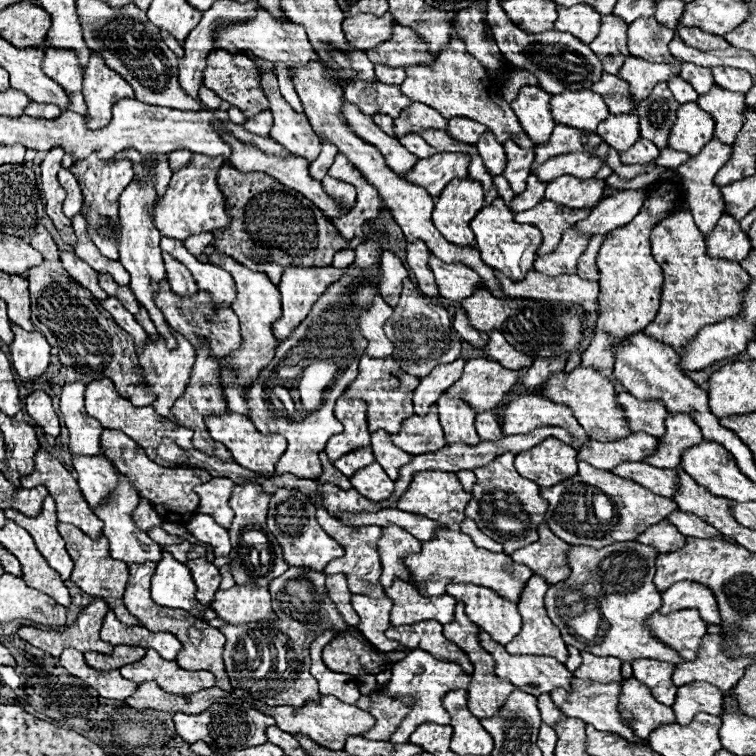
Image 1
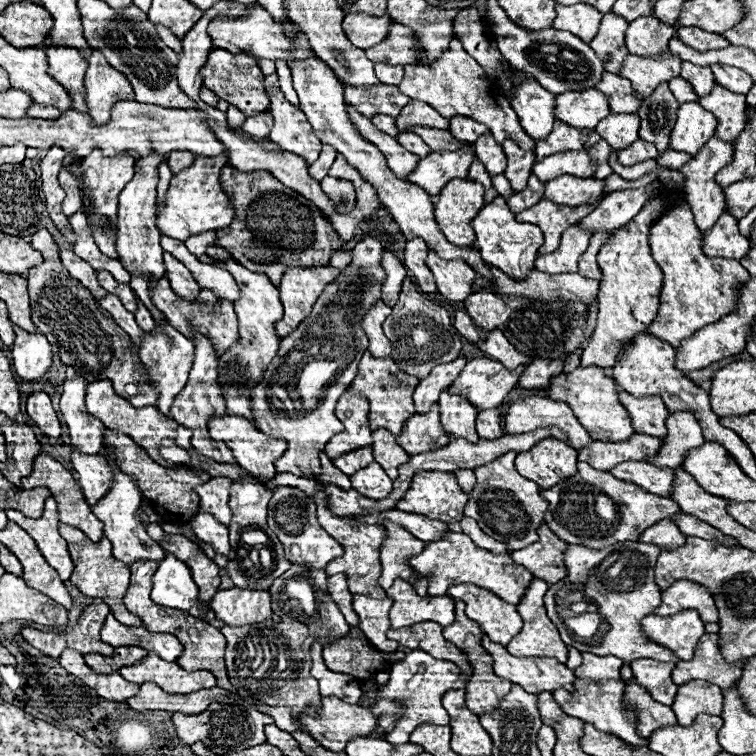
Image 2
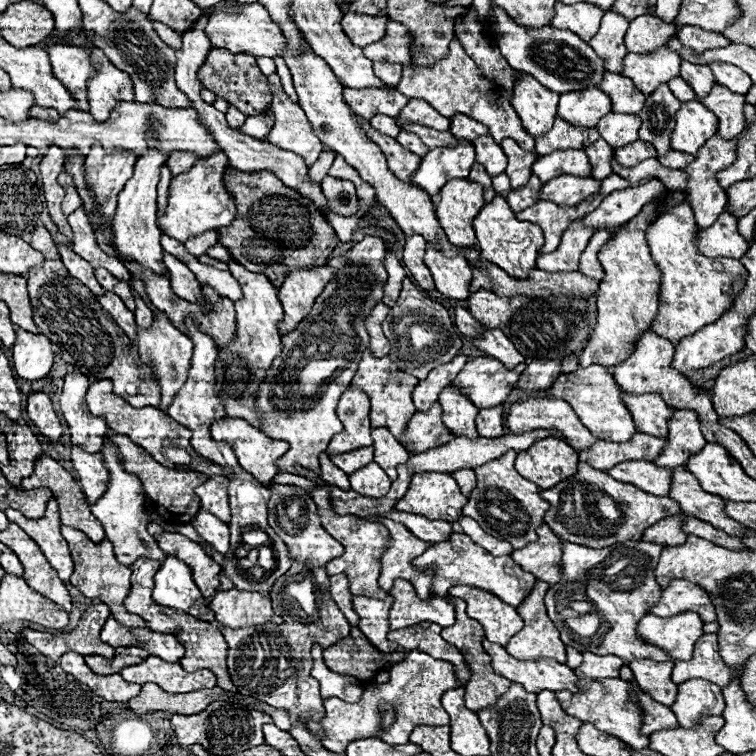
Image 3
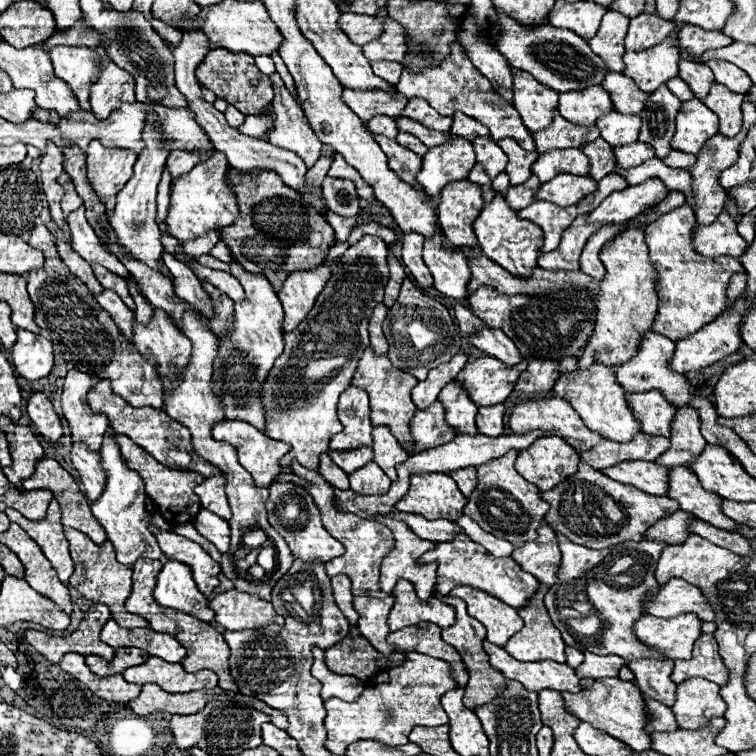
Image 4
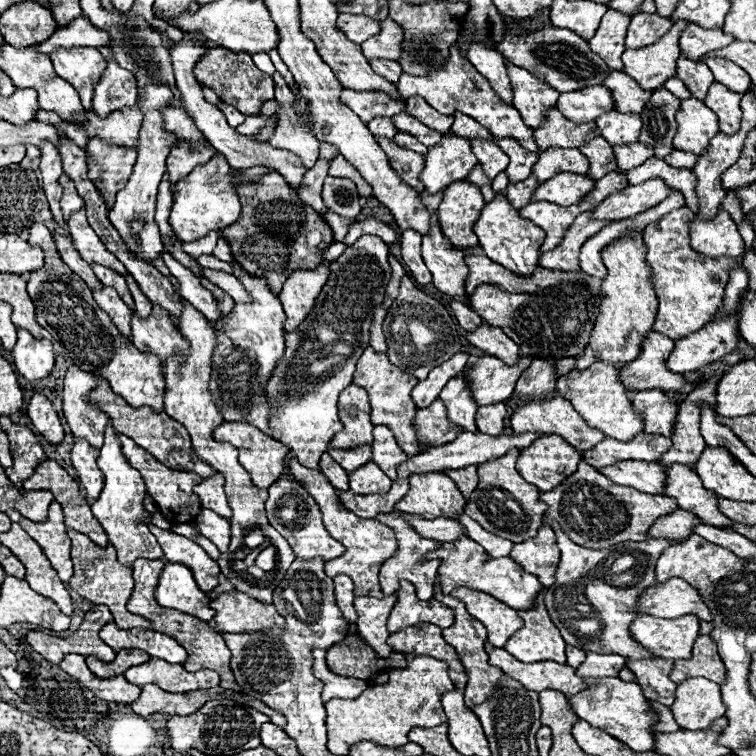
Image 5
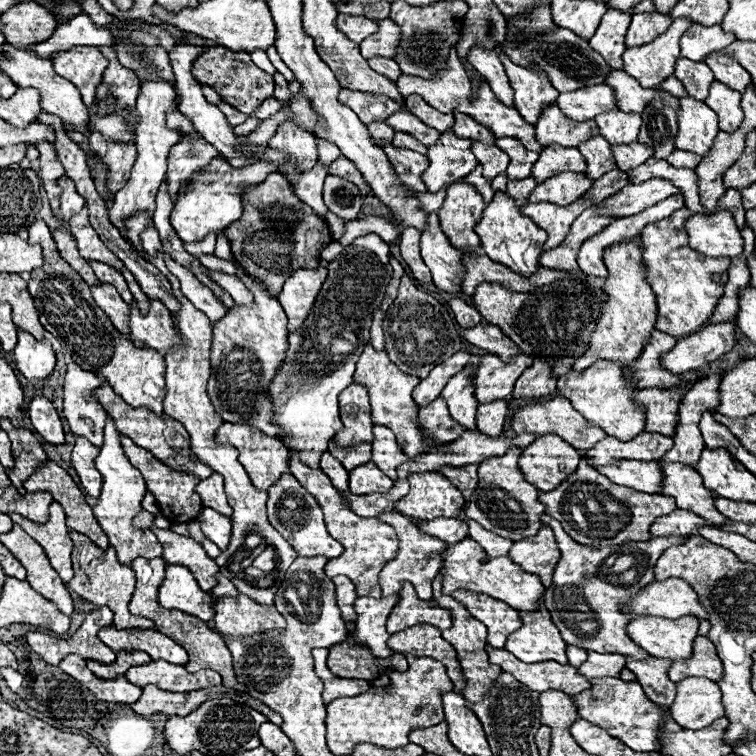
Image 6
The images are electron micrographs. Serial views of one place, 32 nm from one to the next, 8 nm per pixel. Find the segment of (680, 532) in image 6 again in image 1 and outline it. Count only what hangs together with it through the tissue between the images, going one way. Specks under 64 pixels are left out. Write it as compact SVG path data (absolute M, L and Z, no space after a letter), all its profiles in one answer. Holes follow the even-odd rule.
M662 520L662 522L646 528L638 536L638 542L654 546L658 552L674 552L674 550L678 550L678 548L684 546L684 540L686 538L668 520Z

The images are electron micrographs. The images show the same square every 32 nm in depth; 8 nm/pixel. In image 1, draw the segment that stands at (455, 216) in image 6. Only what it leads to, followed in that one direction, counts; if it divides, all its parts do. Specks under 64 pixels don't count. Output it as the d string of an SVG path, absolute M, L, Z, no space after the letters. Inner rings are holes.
M474 180L450 182L450 186L442 190L434 208L434 224L448 242L458 246L474 244L470 222L484 208L482 196L484 190Z

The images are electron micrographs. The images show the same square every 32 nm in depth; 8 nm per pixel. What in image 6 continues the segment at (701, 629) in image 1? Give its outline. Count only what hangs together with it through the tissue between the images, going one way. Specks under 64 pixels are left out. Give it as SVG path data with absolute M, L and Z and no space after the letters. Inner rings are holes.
M640 616L640 618L634 618L628 622L626 632L650 656L670 658L670 660L690 658L692 642L698 636L698 618L696 616L682 616L678 620L666 620L666 618L656 618L656 616Z

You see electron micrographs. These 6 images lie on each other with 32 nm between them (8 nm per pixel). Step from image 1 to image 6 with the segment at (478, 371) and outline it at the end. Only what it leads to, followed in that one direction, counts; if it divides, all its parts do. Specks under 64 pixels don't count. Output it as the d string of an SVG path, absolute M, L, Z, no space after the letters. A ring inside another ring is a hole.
M496 354L482 356L478 374L474 378L474 394L478 402L494 402L508 398L512 394L514 382L530 366L532 358L526 354L516 354L510 364L502 362Z

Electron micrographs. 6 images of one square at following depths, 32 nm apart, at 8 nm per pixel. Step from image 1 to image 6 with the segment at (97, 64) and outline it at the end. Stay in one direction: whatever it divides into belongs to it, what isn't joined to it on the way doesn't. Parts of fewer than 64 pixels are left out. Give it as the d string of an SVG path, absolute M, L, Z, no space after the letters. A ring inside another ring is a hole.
M100 46L100 50L108 58L110 66L106 68L104 78L102 78L102 82L100 82L98 90L96 90L96 100L102 106L102 100L108 94L112 94L116 98L118 106L134 106L138 90L140 90L138 74L134 74L134 70L126 70L124 66L120 66L112 46Z

